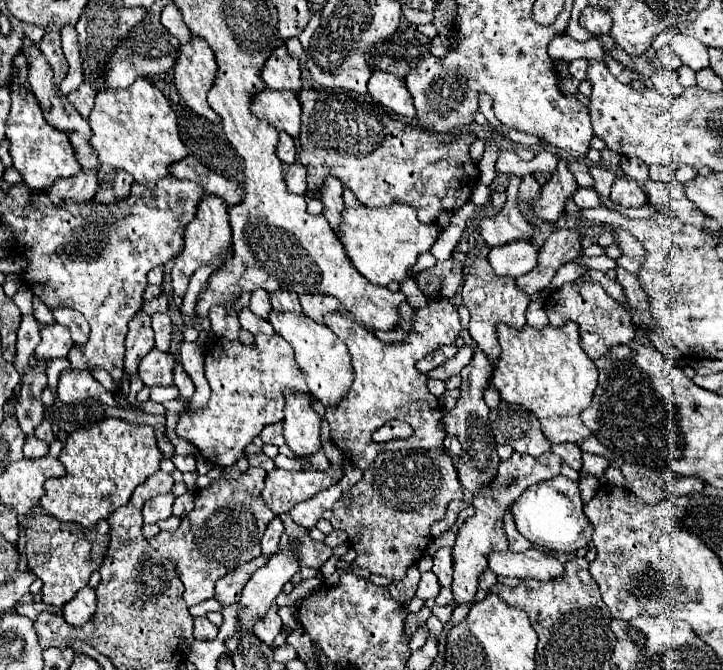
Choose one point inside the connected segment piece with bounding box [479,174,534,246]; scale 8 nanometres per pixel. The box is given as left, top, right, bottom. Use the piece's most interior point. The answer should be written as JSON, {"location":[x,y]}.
{"location":[508,225]}

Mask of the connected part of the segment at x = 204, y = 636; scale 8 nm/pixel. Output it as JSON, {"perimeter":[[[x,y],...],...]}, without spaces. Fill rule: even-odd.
{"perimeter":[[[194,618],[194,638],[202,642],[216,640],[218,628],[208,618]]]}

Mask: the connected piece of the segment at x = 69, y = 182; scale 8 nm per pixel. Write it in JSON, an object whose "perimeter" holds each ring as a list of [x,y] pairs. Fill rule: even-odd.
{"perimeter":[[[98,168],[90,170],[90,172],[82,170],[80,174],[72,176],[72,178],[60,178],[60,182],[56,182],[48,190],[48,194],[60,206],[62,200],[66,200],[66,198],[72,198],[78,202],[90,200],[90,198],[94,198],[96,190],[98,190]]]}

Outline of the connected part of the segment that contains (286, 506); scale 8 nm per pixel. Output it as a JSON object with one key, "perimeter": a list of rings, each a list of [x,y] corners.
{"perimeter":[[[334,464],[326,472],[318,472],[318,470],[294,472],[294,470],[276,468],[266,476],[262,498],[274,514],[284,514],[298,502],[304,502],[314,494],[338,484],[342,476],[344,476],[342,468]]]}

